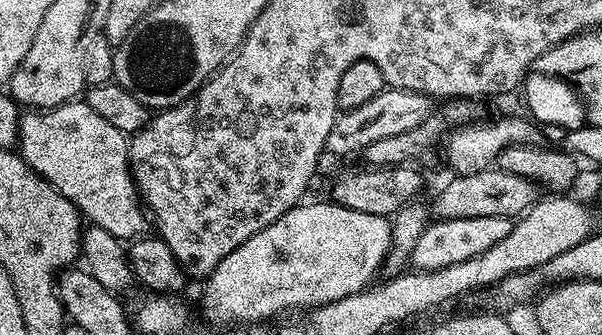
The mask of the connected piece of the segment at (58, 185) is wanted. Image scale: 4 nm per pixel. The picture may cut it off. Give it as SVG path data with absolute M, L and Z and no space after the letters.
M86 101L24 113L19 119L17 150L27 167L68 198L88 223L105 228L120 240L134 240L148 233L149 214L131 176L128 135L93 112Z

